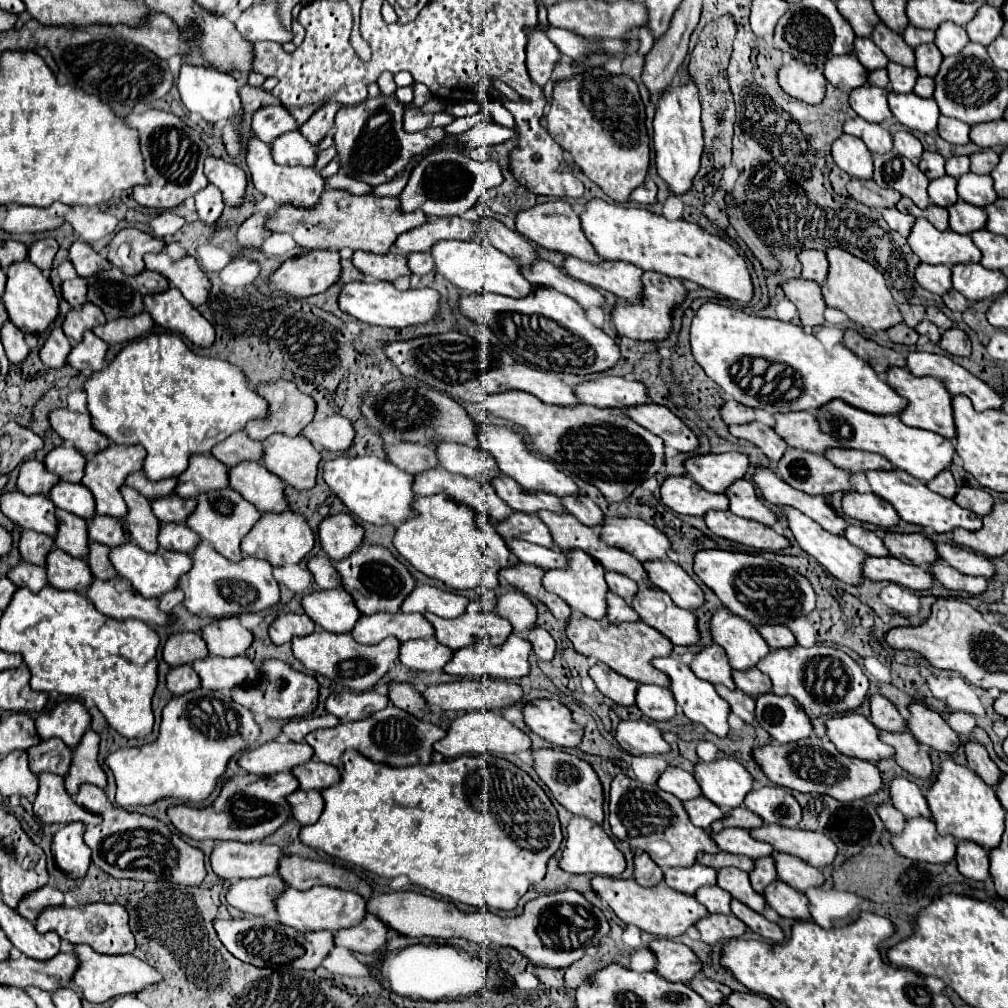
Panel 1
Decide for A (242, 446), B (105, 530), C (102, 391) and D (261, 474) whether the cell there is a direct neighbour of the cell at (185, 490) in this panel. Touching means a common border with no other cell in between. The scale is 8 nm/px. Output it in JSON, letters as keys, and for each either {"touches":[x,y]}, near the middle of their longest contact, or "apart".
{"A":{"touches":[218,460]},"B":"apart","C":{"touches":[191,457]},"D":{"touches":[228,477]}}

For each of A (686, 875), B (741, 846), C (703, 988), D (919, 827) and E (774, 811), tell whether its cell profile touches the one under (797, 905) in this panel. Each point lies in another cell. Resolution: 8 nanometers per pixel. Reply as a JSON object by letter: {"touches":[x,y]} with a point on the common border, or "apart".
{"A":"apart","B":"apart","C":"apart","D":"apart","E":"apart"}

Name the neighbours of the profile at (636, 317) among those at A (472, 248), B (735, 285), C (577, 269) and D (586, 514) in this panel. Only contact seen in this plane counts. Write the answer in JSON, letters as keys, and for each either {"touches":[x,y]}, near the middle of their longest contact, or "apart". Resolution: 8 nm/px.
{"A":"apart","B":{"touches":[662,274]},"C":{"touches":[642,292]},"D":"apart"}

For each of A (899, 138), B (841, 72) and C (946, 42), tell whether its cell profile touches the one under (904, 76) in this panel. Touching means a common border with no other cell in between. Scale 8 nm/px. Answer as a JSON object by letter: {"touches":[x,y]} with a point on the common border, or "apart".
{"A":"apart","B":"apart","C":"apart"}

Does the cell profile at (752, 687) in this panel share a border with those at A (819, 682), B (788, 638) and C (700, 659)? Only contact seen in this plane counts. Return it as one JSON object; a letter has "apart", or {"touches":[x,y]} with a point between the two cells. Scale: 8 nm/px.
{"A":{"touches":[767,675]},"B":"apart","C":{"touches":[732,679]}}

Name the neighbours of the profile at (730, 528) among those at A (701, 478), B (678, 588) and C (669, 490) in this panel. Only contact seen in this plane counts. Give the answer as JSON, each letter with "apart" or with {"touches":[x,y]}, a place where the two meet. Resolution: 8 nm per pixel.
{"A":"apart","B":"apart","C":{"touches":[716,510]}}

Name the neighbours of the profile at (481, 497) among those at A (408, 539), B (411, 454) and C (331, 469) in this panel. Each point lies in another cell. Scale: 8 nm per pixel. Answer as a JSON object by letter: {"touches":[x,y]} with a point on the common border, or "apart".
{"A":{"touches":[450,498]},"B":{"touches":[425,470]},"C":{"touches":[411,487]}}

